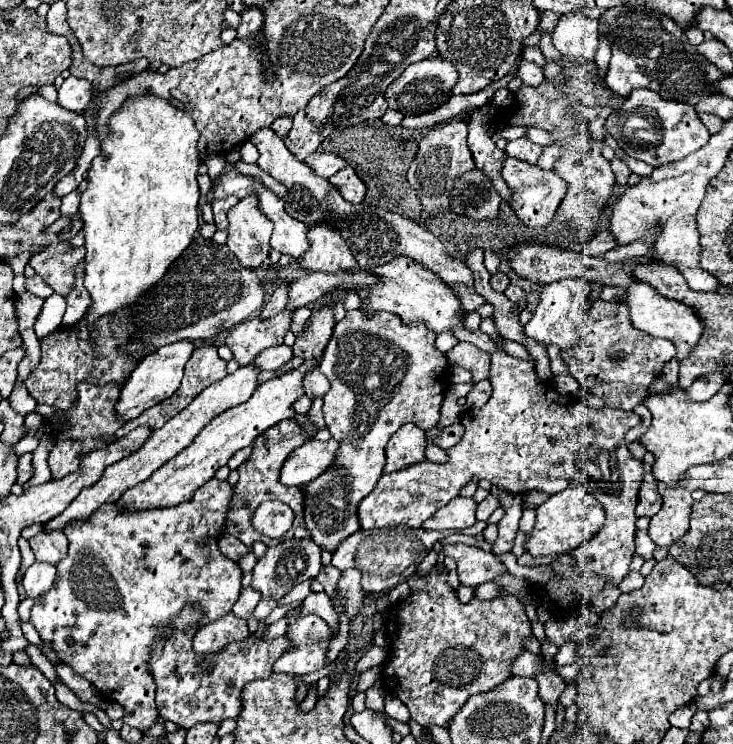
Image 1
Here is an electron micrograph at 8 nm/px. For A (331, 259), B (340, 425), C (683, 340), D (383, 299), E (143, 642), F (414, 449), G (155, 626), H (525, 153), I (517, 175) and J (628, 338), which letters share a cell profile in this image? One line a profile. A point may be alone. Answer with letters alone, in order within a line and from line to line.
A
B
C
D
E G
F
H
I
J

